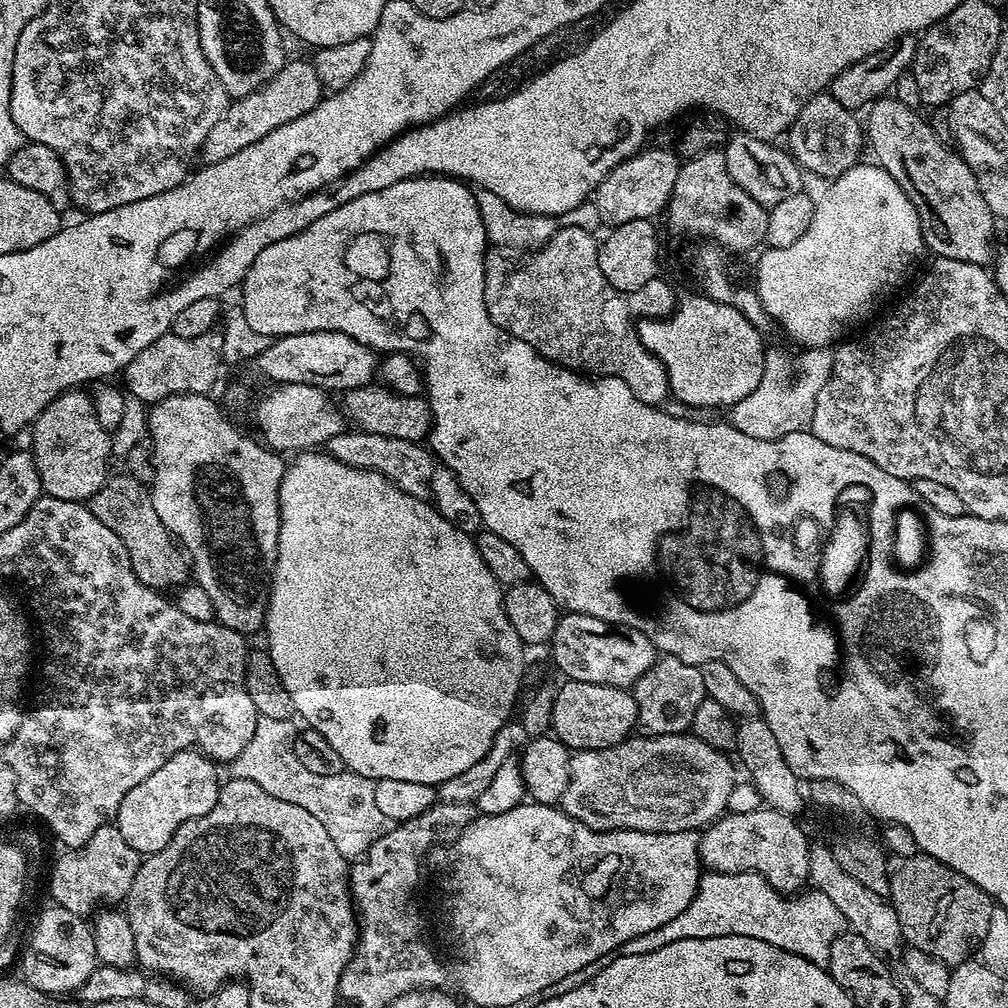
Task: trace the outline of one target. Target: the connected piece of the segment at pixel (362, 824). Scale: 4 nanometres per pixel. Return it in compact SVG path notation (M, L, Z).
M259 717L249 744L230 762L231 775L237 780L258 782L258 786L274 794L274 798L294 802L294 806L302 806L302 810L314 814L314 818L326 826L326 834L334 838L334 846L338 846L345 858L363 856L386 831L386 819L382 810L378 810L378 802L374 802L375 783L347 770L329 776L306 770L306 766L298 762L298 754L294 754L296 732L292 726L292 720Z

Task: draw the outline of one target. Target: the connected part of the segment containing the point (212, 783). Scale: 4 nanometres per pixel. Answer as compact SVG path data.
M189 750L174 754L170 762L158 766L146 782L138 782L126 798L122 798L122 806L118 806L114 823L117 830L141 854L151 854L162 850L170 838L182 826L182 822L190 822L210 810L214 810L214 802L218 802L222 776L216 773L217 765L198 751Z

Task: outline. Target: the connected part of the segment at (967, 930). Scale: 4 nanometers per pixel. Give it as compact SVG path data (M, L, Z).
M917 854L915 856L888 856L888 881L890 894L887 899L898 914L900 935L911 947L926 950L938 962L949 966L963 964L964 961L973 959L974 953L979 949L980 943L986 938L986 930L990 930L990 916L994 901L970 878L958 874L950 866L938 862L938 858Z

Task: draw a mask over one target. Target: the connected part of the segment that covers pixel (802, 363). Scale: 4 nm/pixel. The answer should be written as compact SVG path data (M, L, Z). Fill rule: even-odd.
M831 347L807 348L792 364L780 350L767 349L764 353L762 379L742 401L730 410L730 422L742 434L763 441L777 440L788 433L809 431L813 422L814 402L818 390L826 384L833 369L834 350Z

